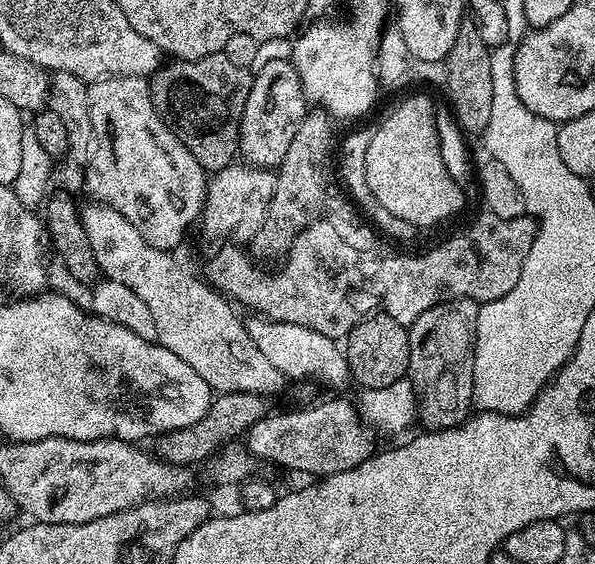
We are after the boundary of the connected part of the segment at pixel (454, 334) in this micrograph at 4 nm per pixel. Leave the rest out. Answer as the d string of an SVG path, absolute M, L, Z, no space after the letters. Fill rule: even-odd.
M465 297L455 301L441 301L436 307L424 311L420 319L408 326L410 335L410 368L408 380L414 386L414 395L418 398L417 420L422 421L421 428L456 429L467 417L471 416L474 404L474 344L478 326L479 302Z

